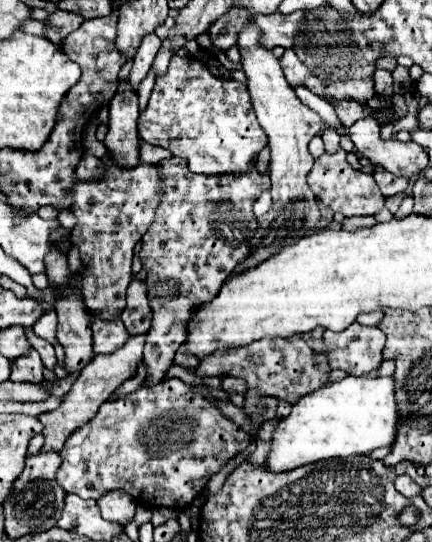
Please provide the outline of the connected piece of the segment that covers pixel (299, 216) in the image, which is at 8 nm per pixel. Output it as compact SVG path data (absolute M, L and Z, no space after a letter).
M253 19L241 31L237 47L241 51L241 63L243 63L245 75L249 79L247 89L249 89L257 119L269 137L273 205L263 217L259 217L257 235L251 239L251 255L241 265L237 265L235 273L257 267L261 261L277 255L283 247L293 245L301 237L313 233L313 229L319 223L319 205L313 191L307 185L307 175L314 164L314 158L308 150L308 143L319 131L335 129L297 99L293 87L287 83L281 71L279 59L269 49L263 49L259 45L259 31Z

